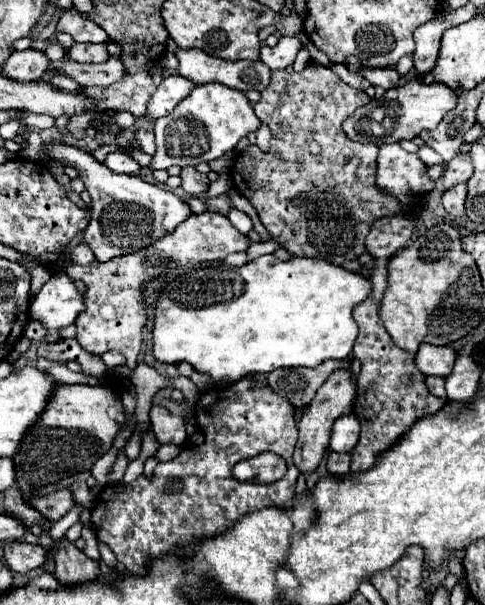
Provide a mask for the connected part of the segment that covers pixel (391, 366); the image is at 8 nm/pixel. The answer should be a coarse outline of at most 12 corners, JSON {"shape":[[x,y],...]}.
{"shape":[[385,272],[355,308],[361,362],[353,406],[361,438],[351,472],[367,470],[415,418],[445,400],[425,390],[415,358],[387,334]]}

